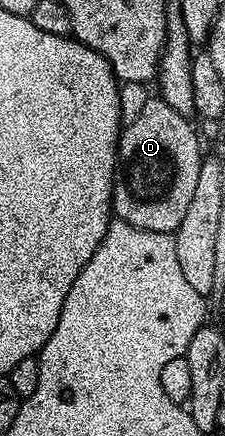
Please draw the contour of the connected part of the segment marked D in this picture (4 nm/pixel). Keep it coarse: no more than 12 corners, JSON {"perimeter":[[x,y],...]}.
{"perimeter":[[152,96],[119,136],[114,217],[171,234],[204,159]]}

